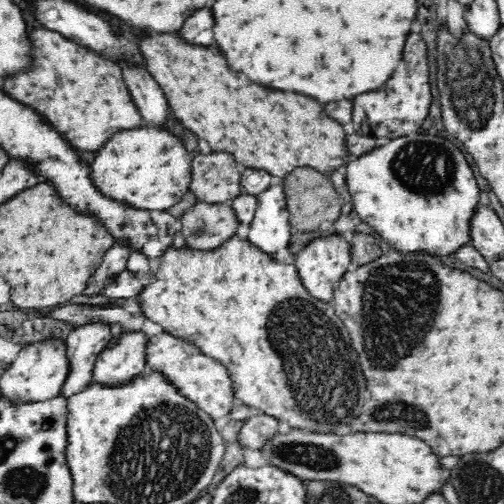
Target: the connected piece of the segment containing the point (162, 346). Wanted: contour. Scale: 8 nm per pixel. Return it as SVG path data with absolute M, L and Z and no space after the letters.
M168 331L146 338L144 342L146 366L166 379L178 394L196 404L204 413L218 419L231 410L234 403L230 392L230 377L226 367L216 359L208 358L198 351L194 344L172 336Z

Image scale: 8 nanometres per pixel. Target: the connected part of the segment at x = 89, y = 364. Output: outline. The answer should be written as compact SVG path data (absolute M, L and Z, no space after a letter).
M79 325L67 336L64 355L68 359L66 380L62 382L60 397L67 400L88 388L93 380L95 360L112 338L110 325Z

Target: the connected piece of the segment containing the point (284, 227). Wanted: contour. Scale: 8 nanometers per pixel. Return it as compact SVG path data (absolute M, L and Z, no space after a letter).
M275 181L264 192L258 194L256 198L258 202L257 211L250 230L248 230L244 236L247 237L252 244L255 244L264 252L272 255L276 253L279 248L287 247L292 235L285 188L282 182Z

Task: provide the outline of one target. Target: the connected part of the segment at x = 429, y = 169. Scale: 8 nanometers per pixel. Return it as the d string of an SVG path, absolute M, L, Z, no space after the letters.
M408 134L407 136L400 137L398 140L392 140L390 144L382 146L382 148L376 148L374 152L366 154L364 158L358 158L356 162L349 164L347 167L347 185L350 192L354 209L359 214L359 217L372 226L372 228L380 234L386 244L391 247L391 251L398 251L399 253L404 252L426 252L426 255L430 256L456 256L461 248L473 244L472 226L473 220L476 219L476 214L480 210L480 206L485 205L480 202L480 186L472 173L472 168L468 164L468 160L464 158L464 154L452 144L448 142L446 137L438 138L438 136L428 136L428 134Z

